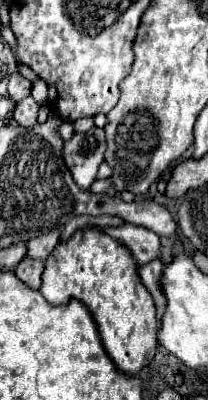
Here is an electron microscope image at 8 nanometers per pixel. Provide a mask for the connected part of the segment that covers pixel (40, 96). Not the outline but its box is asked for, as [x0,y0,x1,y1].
[31,80,47,104]

